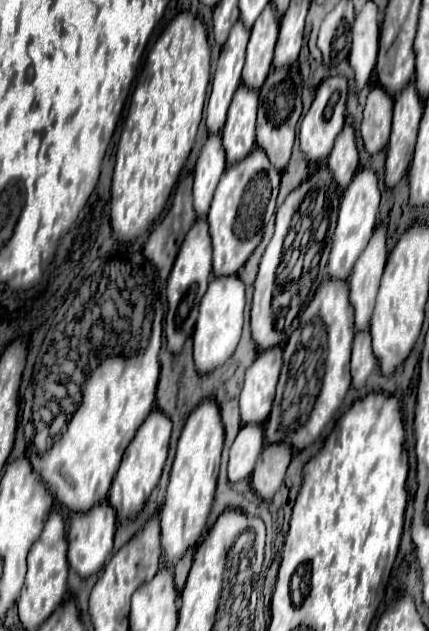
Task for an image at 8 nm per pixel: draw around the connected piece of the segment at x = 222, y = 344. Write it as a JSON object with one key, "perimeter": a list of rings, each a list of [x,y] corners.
{"perimeter":[[[237,275],[213,277],[209,281],[207,293],[199,305],[199,317],[193,331],[193,359],[199,373],[213,371],[233,355],[241,337],[243,309],[245,309],[245,285],[239,281]]]}

